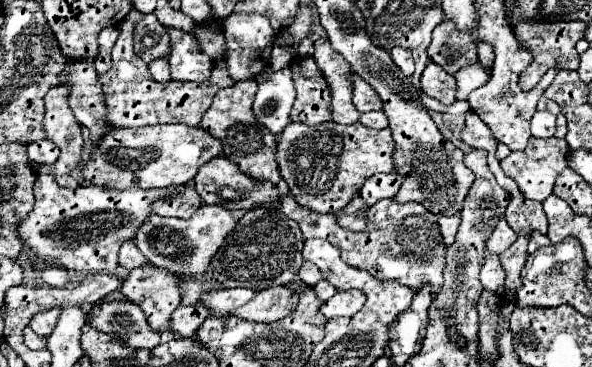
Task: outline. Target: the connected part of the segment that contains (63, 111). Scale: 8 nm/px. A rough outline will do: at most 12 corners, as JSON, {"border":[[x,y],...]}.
{"border":[[68,89],[44,97],[44,133],[60,157],[44,173],[68,175],[82,157],[80,123],[68,107]]}

